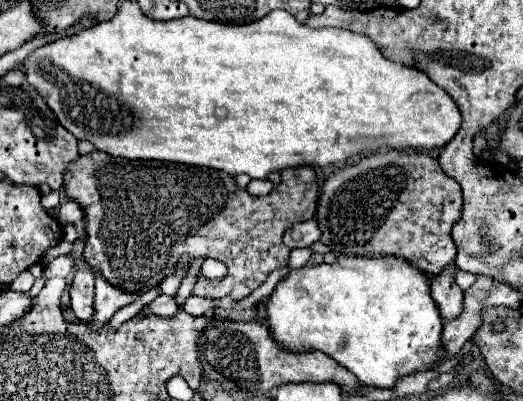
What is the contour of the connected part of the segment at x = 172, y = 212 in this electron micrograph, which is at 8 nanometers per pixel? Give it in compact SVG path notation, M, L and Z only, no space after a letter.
M91 152L79 156L67 170L65 176L65 192L69 198L77 200L85 212L87 220L87 242L85 242L85 258L91 268L99 270L111 284L119 284L119 288L139 290L157 286L167 274L173 272L177 264L191 262L197 256L225 260L227 276L223 280L205 280L199 276L199 284L193 294L203 298L223 298L233 296L241 300L257 290L267 276L287 266L289 252L283 244L283 234L293 224L307 222L315 214L317 206L317 178L311 168L287 168L281 172L285 184L285 194L281 186L273 188L269 196L251 198L245 190L235 186L233 176L227 176L219 170L197 168L173 162L151 162L151 160L125 160L115 158L105 152Z

